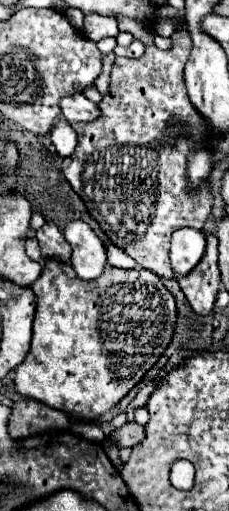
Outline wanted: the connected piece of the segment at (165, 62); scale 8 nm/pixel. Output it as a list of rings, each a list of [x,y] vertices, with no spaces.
[[[114,16],[118,22],[120,32],[132,34],[146,46],[146,54],[138,60],[116,58],[112,72],[110,72],[110,88],[102,96],[100,118],[94,122],[72,124],[78,134],[78,146],[74,152],[64,158],[62,174],[70,182],[72,190],[82,198],[90,216],[100,224],[104,234],[110,238],[112,244],[122,248],[134,262],[146,270],[162,278],[174,278],[174,270],[170,266],[170,238],[178,228],[196,228],[202,230],[206,218],[210,216],[212,196],[210,188],[204,186],[196,194],[188,194],[186,190],[186,156],[194,142],[202,140],[206,134],[206,122],[202,116],[198,118],[196,108],[190,104],[186,86],[184,86],[184,64],[192,50],[192,40],[188,32],[178,32],[172,36],[172,50],[158,50],[154,46],[156,31],[152,26],[140,24],[128,16]]]

